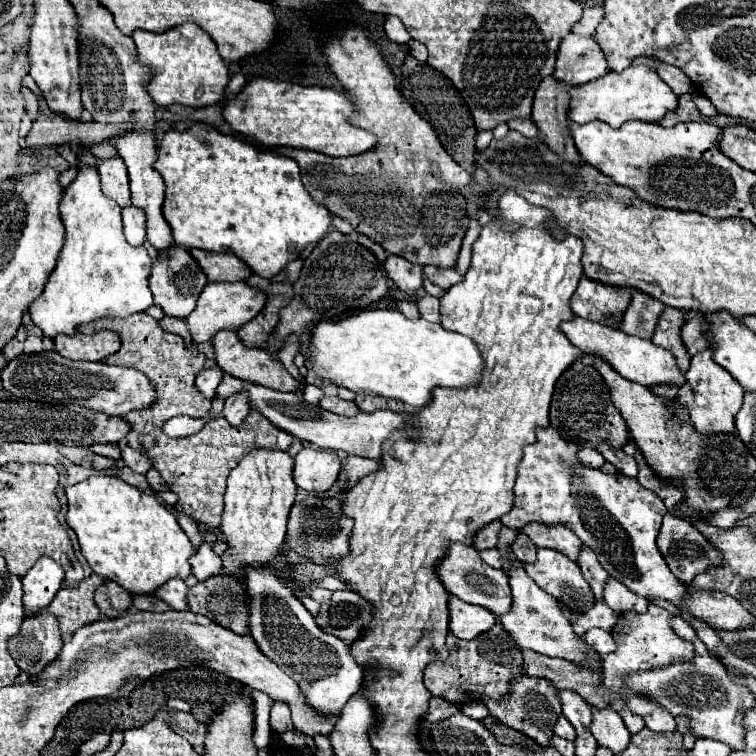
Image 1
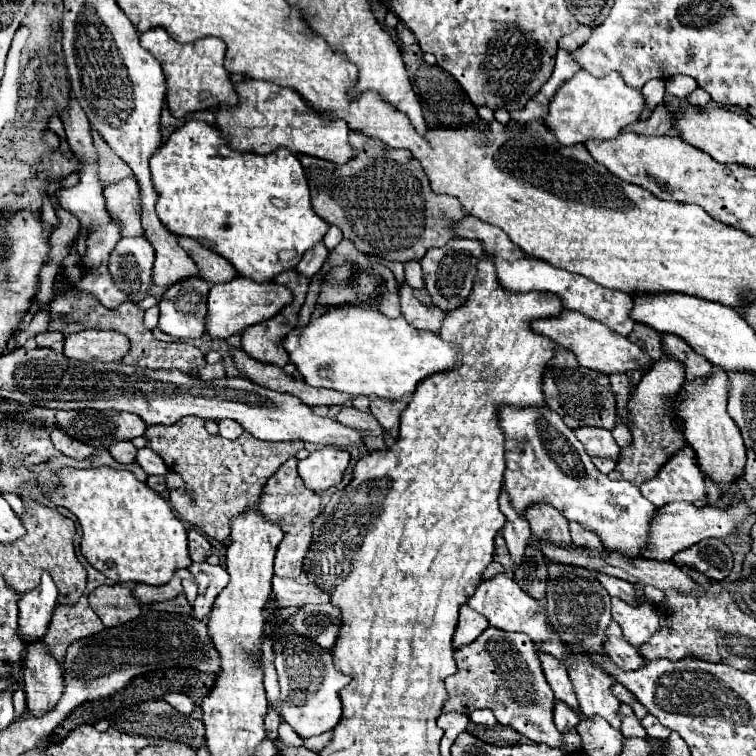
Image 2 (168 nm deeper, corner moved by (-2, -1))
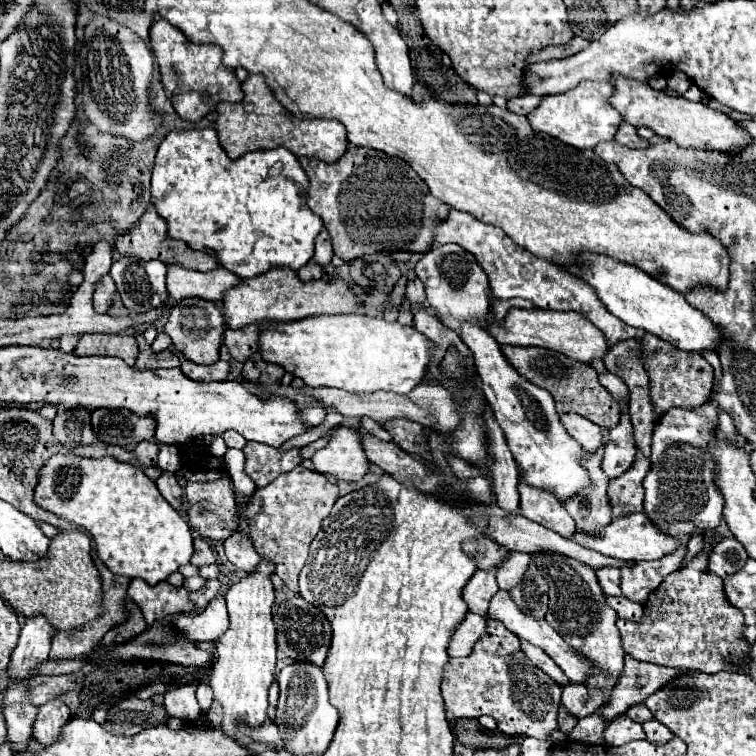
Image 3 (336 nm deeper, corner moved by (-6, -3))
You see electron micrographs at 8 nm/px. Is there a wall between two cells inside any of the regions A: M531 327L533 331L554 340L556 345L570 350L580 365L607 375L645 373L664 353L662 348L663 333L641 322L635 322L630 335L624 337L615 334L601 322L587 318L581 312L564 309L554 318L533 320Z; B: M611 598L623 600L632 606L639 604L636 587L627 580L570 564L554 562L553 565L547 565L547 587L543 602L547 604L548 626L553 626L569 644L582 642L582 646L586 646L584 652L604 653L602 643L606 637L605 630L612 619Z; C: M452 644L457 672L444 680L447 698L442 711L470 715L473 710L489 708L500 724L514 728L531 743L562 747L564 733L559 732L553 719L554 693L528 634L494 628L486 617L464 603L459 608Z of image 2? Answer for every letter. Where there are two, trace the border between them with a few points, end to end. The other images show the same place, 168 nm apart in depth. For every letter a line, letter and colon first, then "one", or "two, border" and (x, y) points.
A: two, border (626, 337), (636, 342), (653, 362)
B: two, border (597, 573), (595, 575), (597, 581), (611, 597)
C: two, border (490, 626), (472, 641), (455, 649)

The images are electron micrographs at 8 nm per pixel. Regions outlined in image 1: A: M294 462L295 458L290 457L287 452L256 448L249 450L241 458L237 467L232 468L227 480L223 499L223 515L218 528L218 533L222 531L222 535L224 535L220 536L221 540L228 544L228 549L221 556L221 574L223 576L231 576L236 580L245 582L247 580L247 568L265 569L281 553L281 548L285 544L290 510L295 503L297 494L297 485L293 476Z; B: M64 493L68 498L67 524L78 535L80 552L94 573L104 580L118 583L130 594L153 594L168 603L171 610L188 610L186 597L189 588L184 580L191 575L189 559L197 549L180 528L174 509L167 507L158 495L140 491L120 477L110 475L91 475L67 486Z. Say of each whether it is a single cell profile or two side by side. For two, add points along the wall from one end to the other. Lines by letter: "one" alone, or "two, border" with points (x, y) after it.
A: one
B: two, border (183, 580), (179, 577), (170, 578), (153, 594)

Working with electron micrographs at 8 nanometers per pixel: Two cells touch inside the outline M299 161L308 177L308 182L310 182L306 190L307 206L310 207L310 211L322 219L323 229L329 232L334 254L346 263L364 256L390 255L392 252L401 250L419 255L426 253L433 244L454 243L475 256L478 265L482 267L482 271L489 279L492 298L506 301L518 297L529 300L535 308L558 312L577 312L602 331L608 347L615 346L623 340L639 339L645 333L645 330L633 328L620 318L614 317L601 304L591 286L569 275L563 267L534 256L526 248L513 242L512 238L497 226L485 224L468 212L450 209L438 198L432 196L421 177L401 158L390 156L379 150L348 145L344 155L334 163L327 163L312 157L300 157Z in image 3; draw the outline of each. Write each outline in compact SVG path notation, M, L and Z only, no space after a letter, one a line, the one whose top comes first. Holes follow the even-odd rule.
M348 145L344 155L334 163L312 157L300 157L299 161L310 182L306 190L307 206L322 219L323 229L329 232L334 254L346 263L364 256L390 255L401 250L414 255L426 253L434 244L434 228L451 212L446 204L432 196L425 182L407 162L379 150Z
M451 209L444 221L434 228L433 236L434 244L458 244L475 256L478 265L482 267L482 271L489 279L492 298L506 301L518 297L529 300L535 308L558 312L577 312L602 331L608 347L615 346L623 340L639 339L645 333L645 330L633 328L620 318L614 317L601 304L596 292L584 281L569 275L563 267L534 256L526 248L513 242L512 238L504 233L504 230L491 226L491 224L485 224L468 212Z

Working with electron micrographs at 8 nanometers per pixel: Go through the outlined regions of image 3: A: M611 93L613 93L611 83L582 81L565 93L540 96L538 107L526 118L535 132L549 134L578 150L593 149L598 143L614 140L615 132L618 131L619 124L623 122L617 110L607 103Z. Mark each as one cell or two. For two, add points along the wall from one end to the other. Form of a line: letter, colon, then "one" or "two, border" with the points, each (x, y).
A: one

